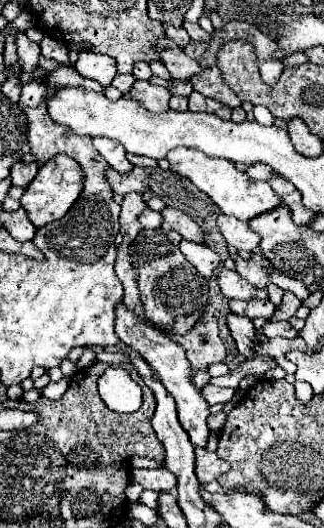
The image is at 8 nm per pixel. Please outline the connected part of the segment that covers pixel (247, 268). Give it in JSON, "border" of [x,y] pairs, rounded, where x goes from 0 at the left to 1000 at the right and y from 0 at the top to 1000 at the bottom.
{"border":[[[713,483],[713,491],[725,494],[725,513],[769,532],[781,544],[806,547],[830,536],[824,513],[836,513],[843,506],[830,502],[830,494],[812,483],[781,483],[775,491],[744,491],[738,483]]]}

